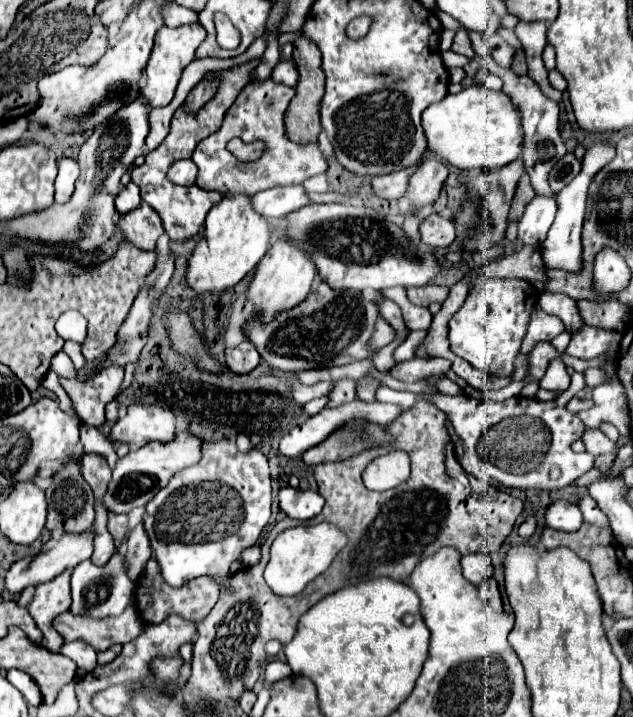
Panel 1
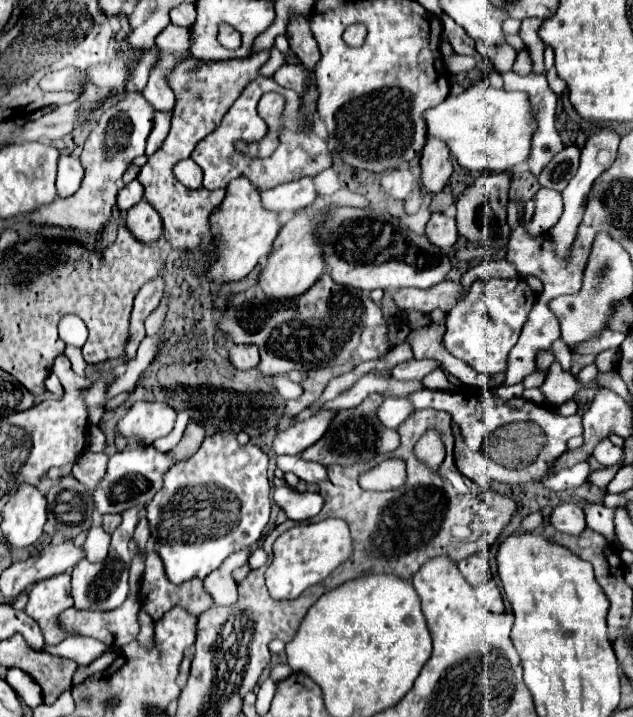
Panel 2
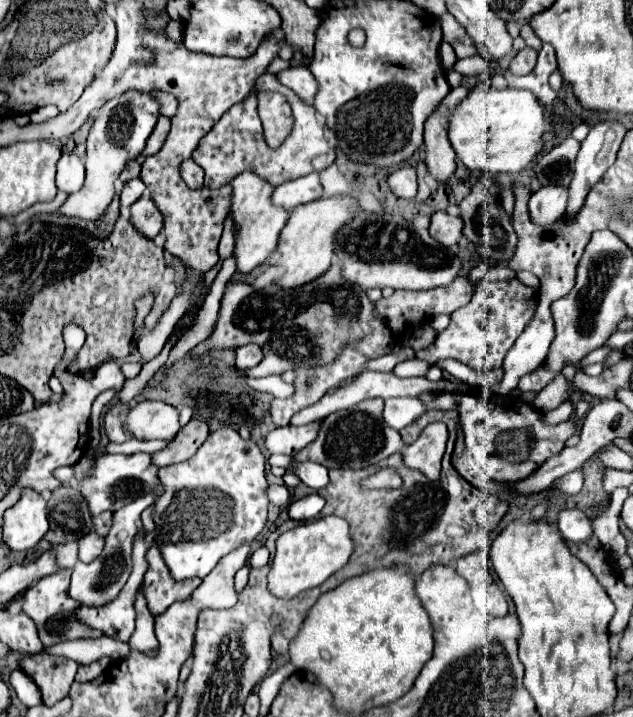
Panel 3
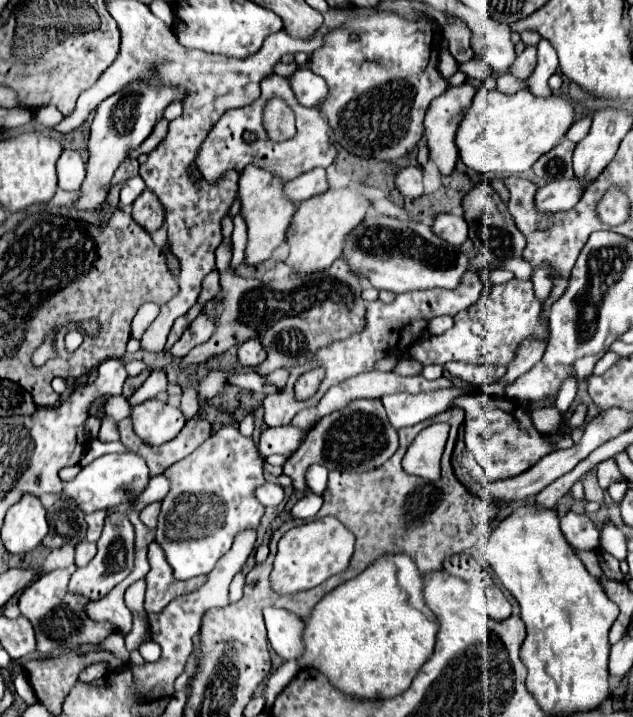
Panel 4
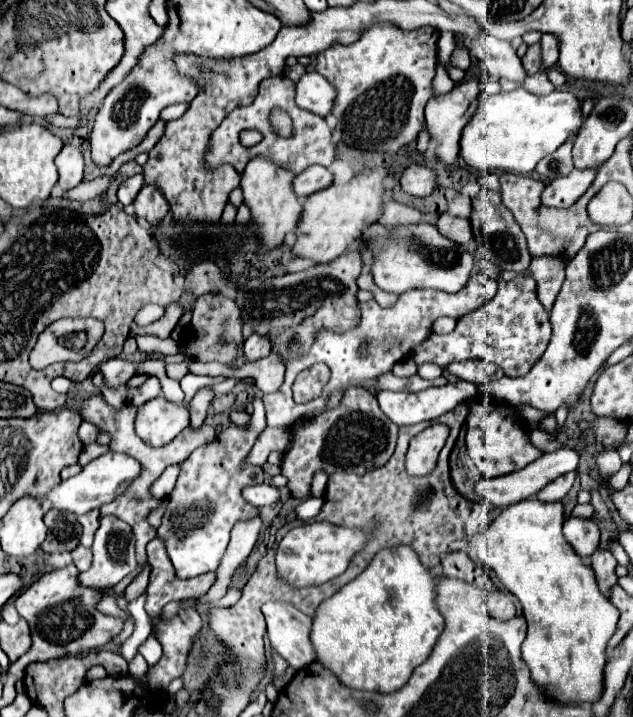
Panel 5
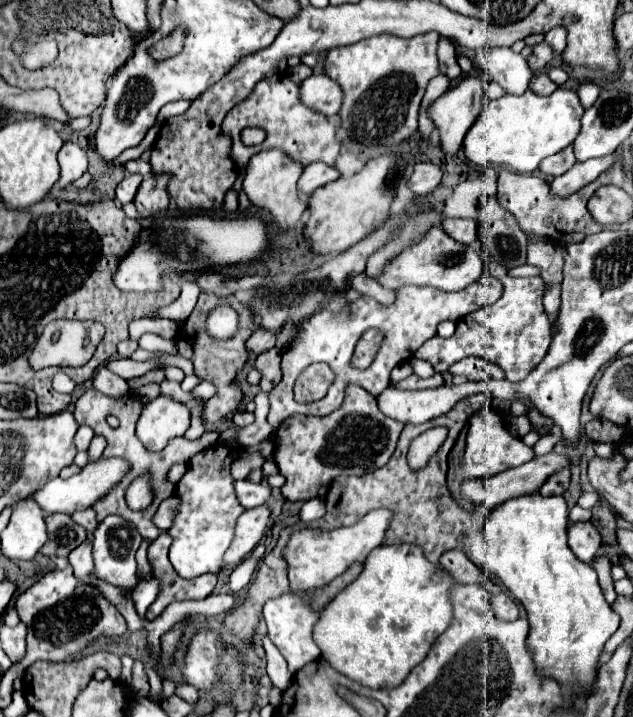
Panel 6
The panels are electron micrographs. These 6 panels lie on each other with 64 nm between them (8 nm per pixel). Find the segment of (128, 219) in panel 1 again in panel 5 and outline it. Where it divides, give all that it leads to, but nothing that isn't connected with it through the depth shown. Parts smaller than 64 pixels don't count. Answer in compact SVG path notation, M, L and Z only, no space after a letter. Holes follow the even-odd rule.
M144 184L134 200L134 210L140 222L156 226L168 214L168 202L164 196L160 196L160 190L156 190L156 186Z

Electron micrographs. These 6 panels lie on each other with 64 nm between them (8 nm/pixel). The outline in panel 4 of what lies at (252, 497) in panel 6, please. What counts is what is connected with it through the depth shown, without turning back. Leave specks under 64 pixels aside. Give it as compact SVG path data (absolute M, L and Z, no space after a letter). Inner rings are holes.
M266 482L264 486L260 486L256 490L256 498L264 504L264 506L278 506L284 498L284 490L280 484L272 484L272 482Z

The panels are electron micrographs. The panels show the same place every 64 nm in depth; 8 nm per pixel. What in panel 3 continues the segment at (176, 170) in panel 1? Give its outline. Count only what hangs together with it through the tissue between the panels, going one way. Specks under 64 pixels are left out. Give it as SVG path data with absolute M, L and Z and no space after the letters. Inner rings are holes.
M185 160L180 166L180 176L190 188L202 188L204 180L204 170L198 166L194 160Z

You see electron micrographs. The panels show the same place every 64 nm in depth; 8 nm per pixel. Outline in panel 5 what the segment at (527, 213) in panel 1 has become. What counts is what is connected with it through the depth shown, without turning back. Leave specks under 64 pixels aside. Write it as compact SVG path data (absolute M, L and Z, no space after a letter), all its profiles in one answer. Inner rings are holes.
M572 170L568 176L556 178L546 184L542 192L542 204L550 208L570 208L592 184L598 170Z

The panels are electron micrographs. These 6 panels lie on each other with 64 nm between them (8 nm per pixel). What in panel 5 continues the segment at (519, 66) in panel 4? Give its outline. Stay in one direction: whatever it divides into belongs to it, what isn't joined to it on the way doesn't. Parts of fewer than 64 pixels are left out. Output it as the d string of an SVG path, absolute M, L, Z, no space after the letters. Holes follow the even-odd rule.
M540 44L528 46L528 52L522 58L522 66L526 70L526 76L532 76L538 72L538 68L540 68Z

